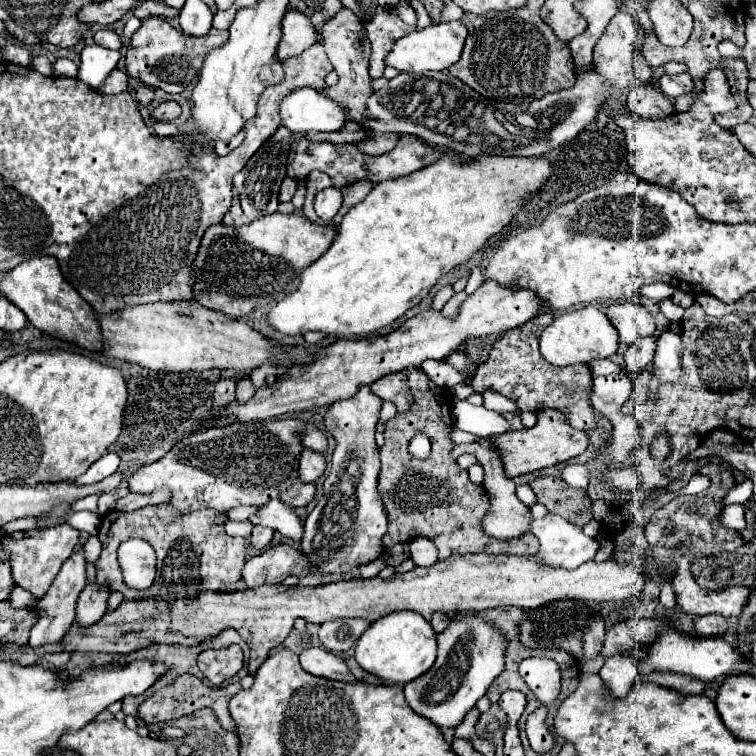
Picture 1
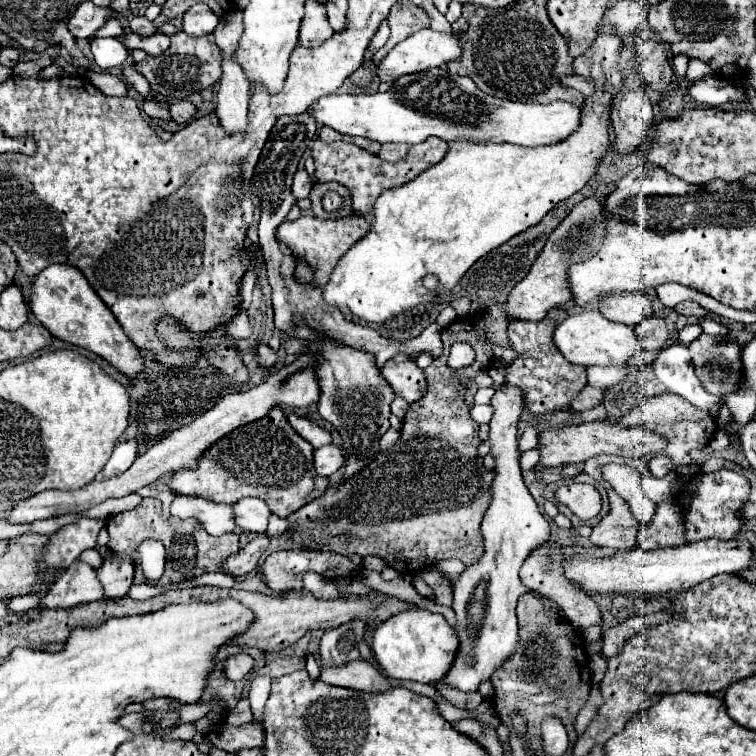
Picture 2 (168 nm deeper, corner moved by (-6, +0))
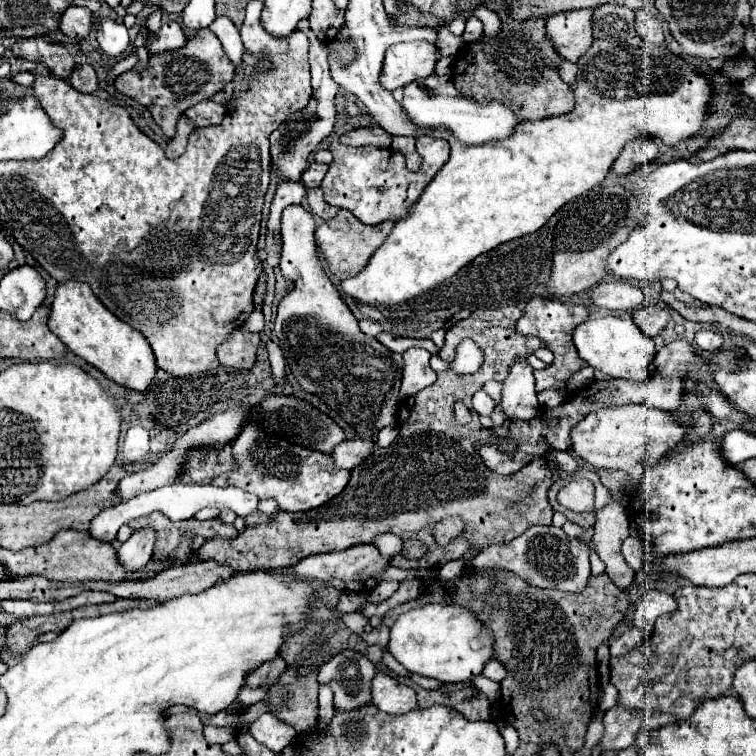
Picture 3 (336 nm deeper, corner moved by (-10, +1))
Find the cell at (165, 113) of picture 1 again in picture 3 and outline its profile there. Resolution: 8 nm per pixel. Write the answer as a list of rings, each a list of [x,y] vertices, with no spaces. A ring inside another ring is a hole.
[[[201,101],[193,107],[189,107],[185,111],[185,117],[189,117],[197,127],[205,127],[205,125],[215,125],[219,123],[219,119],[225,115],[227,107],[213,103],[213,101]]]

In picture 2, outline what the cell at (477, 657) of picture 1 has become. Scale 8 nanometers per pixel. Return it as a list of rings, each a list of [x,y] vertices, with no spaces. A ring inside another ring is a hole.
[[[501,384],[499,386],[499,390],[495,392],[495,396],[491,398],[491,406],[493,406],[493,418],[491,418],[491,434],[489,434],[489,438],[491,438],[491,454],[495,456],[495,472],[497,472],[497,476],[495,476],[495,480],[493,480],[493,502],[491,502],[491,506],[489,506],[489,510],[487,510],[487,514],[485,514],[485,518],[483,518],[483,524],[481,524],[481,532],[483,532],[483,538],[485,538],[485,552],[483,552],[483,556],[479,558],[479,562],[477,564],[473,564],[473,566],[469,566],[469,568],[465,568],[465,572],[455,580],[455,584],[453,584],[453,590],[455,590],[455,598],[453,598],[453,610],[455,610],[455,614],[457,614],[457,628],[455,628],[455,632],[457,632],[457,636],[459,636],[459,652],[457,652],[457,658],[455,658],[455,662],[453,662],[453,666],[451,666],[451,670],[449,670],[449,674],[445,676],[445,680],[443,682],[447,682],[447,684],[451,684],[451,686],[455,686],[455,688],[459,688],[459,690],[463,690],[463,692],[473,692],[473,690],[477,690],[479,688],[479,684],[483,682],[483,680],[487,680],[487,678],[491,678],[491,674],[493,674],[493,670],[495,668],[499,668],[499,664],[507,658],[507,656],[511,656],[515,650],[517,650],[517,646],[519,646],[519,634],[517,634],[517,616],[515,616],[515,606],[517,606],[517,600],[519,600],[519,596],[523,594],[523,592],[533,592],[538,598],[541,598],[541,601],[544,604],[545,613],[547,616],[553,619],[559,619],[563,617],[563,612],[561,609],[555,604],[555,602],[545,598],[545,596],[535,592],[534,590],[529,590],[525,588],[523,584],[521,584],[521,580],[519,580],[519,568],[521,568],[521,564],[523,564],[523,560],[529,556],[529,552],[533,550],[533,548],[537,548],[537,546],[541,546],[543,542],[547,542],[549,538],[551,538],[551,528],[549,528],[549,522],[543,518],[543,514],[539,512],[539,508],[537,508],[537,504],[535,504],[535,500],[533,500],[533,496],[529,494],[529,490],[527,490],[527,486],[525,486],[525,482],[523,482],[523,478],[521,478],[521,470],[519,470],[519,452],[517,452],[517,424],[519,424],[519,418],[521,418],[521,412],[525,410],[523,408],[523,392],[519,392],[519,388],[511,388],[509,384]]]

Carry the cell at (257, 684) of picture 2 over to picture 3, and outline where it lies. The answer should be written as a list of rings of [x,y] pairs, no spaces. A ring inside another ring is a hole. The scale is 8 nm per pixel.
[[[269,713],[261,715],[259,719],[255,719],[249,725],[249,733],[257,741],[261,741],[265,747],[269,747],[271,751],[277,751],[277,753],[281,753],[293,741],[293,737],[297,735],[293,731],[293,727],[289,727],[287,723],[279,721],[277,717],[273,717]]]

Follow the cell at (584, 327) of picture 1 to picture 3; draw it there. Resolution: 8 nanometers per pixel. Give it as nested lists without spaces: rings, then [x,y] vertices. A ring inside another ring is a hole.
[[[589,317],[585,323],[575,327],[573,343],[585,363],[609,377],[643,381],[653,375],[655,343],[647,335],[643,335],[643,331],[639,331],[639,325],[631,317]]]

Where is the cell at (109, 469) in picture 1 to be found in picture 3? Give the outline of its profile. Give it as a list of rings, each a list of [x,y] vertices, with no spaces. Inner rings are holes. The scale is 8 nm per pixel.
[[[135,425],[127,431],[121,451],[123,463],[139,463],[149,451],[149,431],[141,425]]]

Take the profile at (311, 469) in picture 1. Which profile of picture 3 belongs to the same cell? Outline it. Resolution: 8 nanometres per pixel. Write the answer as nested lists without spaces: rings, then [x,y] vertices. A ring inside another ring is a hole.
[[[351,439],[351,441],[343,441],[339,443],[339,447],[333,449],[331,457],[335,467],[341,469],[353,469],[357,467],[373,449],[373,441],[371,439]]]

